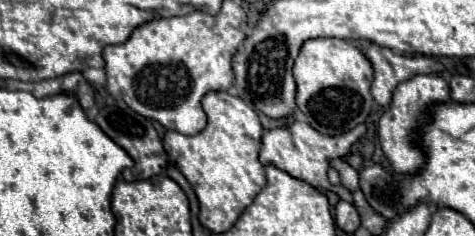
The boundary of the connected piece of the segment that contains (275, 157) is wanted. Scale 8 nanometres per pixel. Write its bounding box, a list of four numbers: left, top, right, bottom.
[259,122,367,204]

